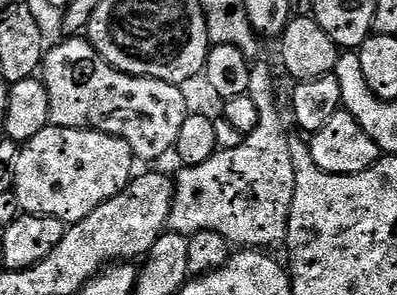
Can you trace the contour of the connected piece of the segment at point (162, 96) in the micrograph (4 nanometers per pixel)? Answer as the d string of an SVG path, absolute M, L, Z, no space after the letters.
M67 37L64 43L48 50L43 57L41 78L49 89L49 117L57 127L81 129L82 131L100 131L117 137L129 145L137 159L155 161L162 155L171 155L175 149L177 137L181 134L181 125L185 125L189 108L183 96L184 88L177 83L157 81L149 77L137 77L119 71L97 53L90 39L86 37Z

